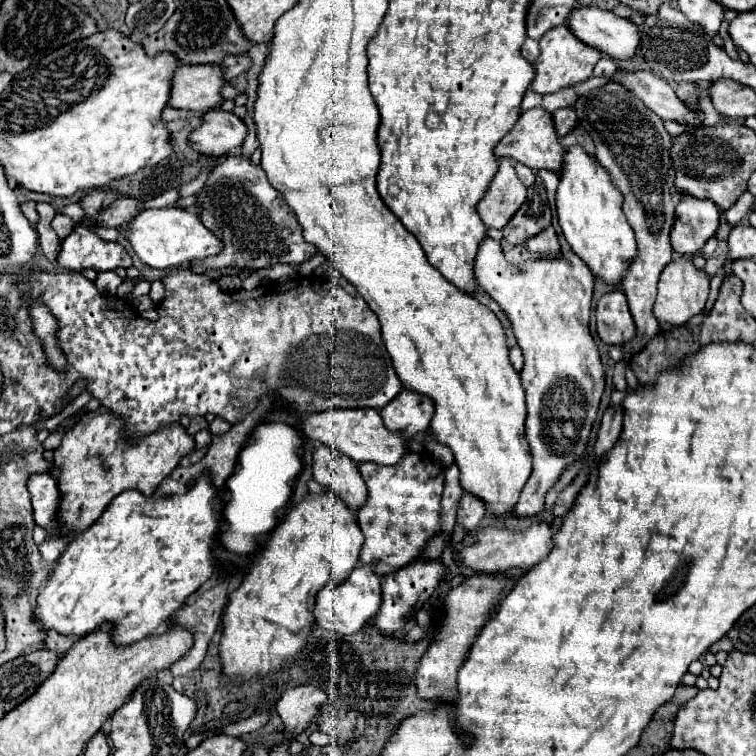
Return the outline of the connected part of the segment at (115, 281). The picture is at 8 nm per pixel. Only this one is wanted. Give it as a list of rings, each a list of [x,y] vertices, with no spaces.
[[[99,272],[99,274],[97,274],[97,280],[95,280],[97,290],[99,290],[103,296],[115,296],[115,290],[117,290],[117,286],[119,286],[121,282],[123,282],[123,280],[121,280],[115,272]]]

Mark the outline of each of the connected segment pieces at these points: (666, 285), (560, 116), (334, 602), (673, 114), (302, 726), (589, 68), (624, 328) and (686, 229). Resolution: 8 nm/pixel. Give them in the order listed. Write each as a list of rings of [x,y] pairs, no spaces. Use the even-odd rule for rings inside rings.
[[[677,258],[665,266],[659,278],[659,292],[657,300],[653,306],[653,314],[661,324],[671,324],[671,326],[681,326],[689,318],[697,316],[703,312],[705,302],[709,298],[709,276],[705,270],[699,270],[693,266],[689,258]]]
[[[573,108],[555,110],[553,120],[555,120],[555,128],[559,136],[567,136],[573,130],[573,126],[577,126],[577,114],[573,112]]]
[[[363,564],[355,568],[343,584],[339,586],[329,584],[317,594],[317,604],[313,610],[317,624],[335,634],[353,634],[375,618],[375,614],[381,608],[381,580],[379,576],[375,576],[371,568],[373,568],[371,564]]]
[[[651,70],[631,72],[627,76],[615,78],[615,82],[633,90],[645,102],[645,106],[653,110],[657,116],[661,116],[663,120],[673,120],[689,128],[701,126],[699,114],[691,110],[681,98],[677,98],[673,88],[665,80],[655,76]]]
[[[295,686],[285,690],[275,704],[275,710],[283,720],[283,732],[293,732],[295,736],[299,736],[309,730],[313,718],[327,702],[329,696],[313,686]]]
[[[567,24],[557,26],[551,32],[547,32],[539,42],[539,48],[541,48],[541,58],[535,64],[535,80],[531,84],[531,90],[535,90],[537,94],[553,94],[561,88],[575,86],[589,80],[593,76],[595,64],[601,58],[601,52],[577,40],[577,36],[571,32],[571,28],[567,28]]]
[[[615,288],[597,302],[595,320],[597,334],[607,346],[621,346],[635,336],[635,320],[631,318],[627,296],[621,288]]]
[[[683,196],[675,208],[675,222],[670,232],[673,250],[683,256],[697,254],[719,228],[719,210],[711,200]]]

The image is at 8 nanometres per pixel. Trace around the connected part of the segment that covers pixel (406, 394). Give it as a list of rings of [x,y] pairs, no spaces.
[[[401,390],[393,402],[379,410],[385,426],[391,432],[405,432],[407,438],[427,432],[435,414],[435,402],[425,396],[417,396],[413,390]]]

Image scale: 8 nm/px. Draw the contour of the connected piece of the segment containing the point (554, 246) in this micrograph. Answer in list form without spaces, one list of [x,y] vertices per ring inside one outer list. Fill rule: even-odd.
[[[553,226],[547,228],[547,230],[543,230],[541,234],[533,236],[531,240],[527,240],[525,246],[529,248],[529,252],[539,254],[541,258],[555,258],[555,256],[559,256],[559,252],[561,252],[559,240],[557,240],[557,234],[555,234]]]

